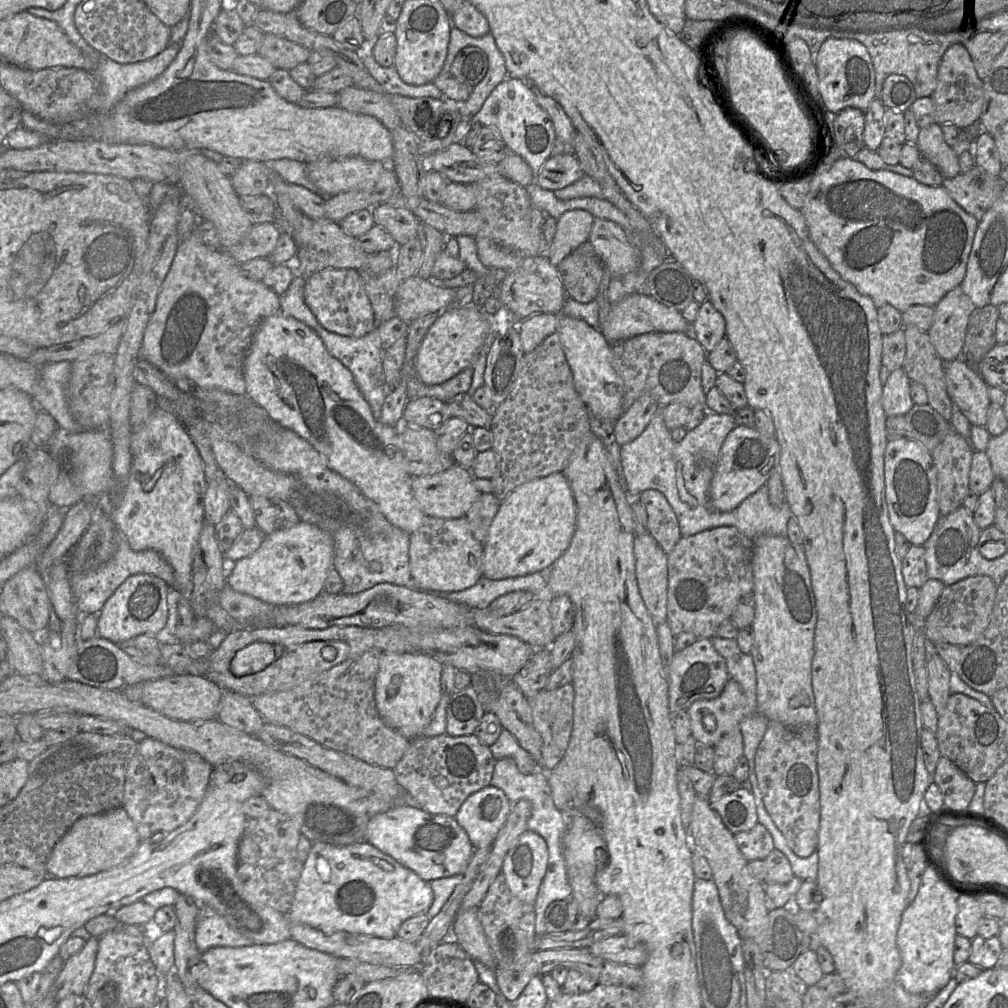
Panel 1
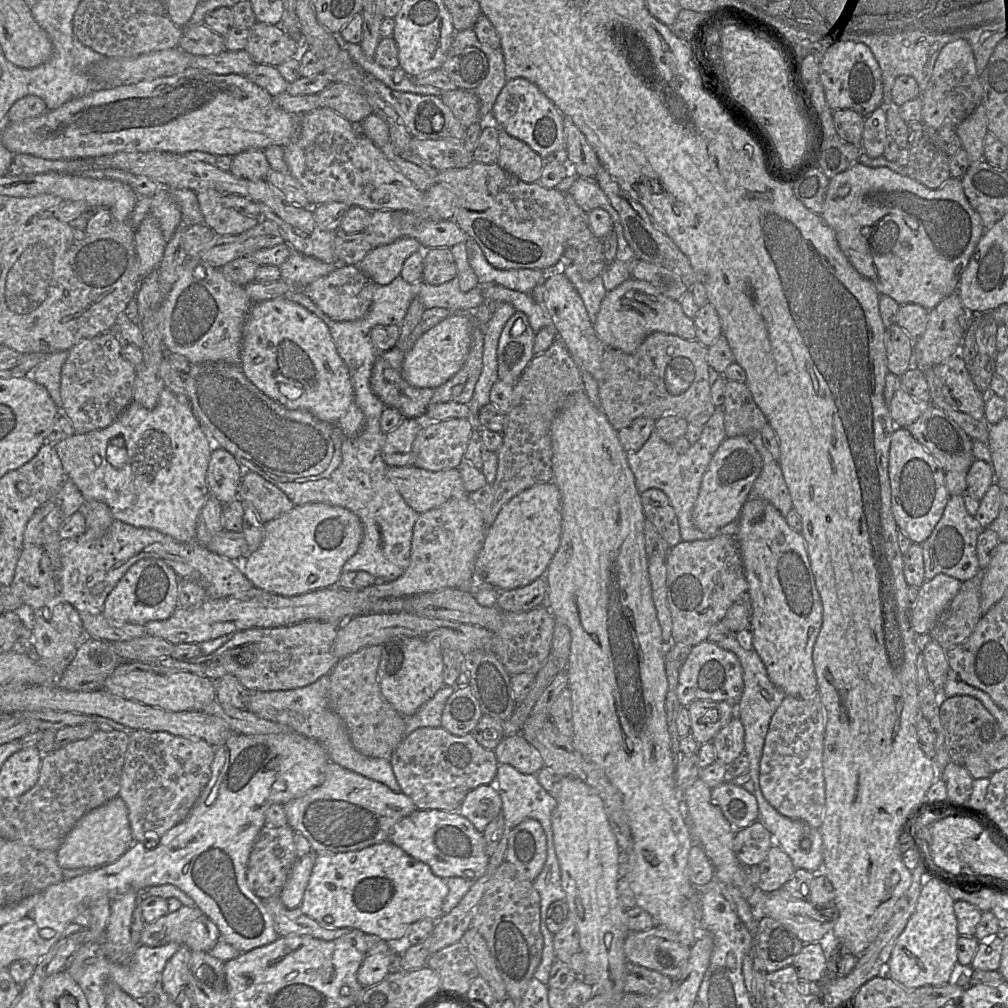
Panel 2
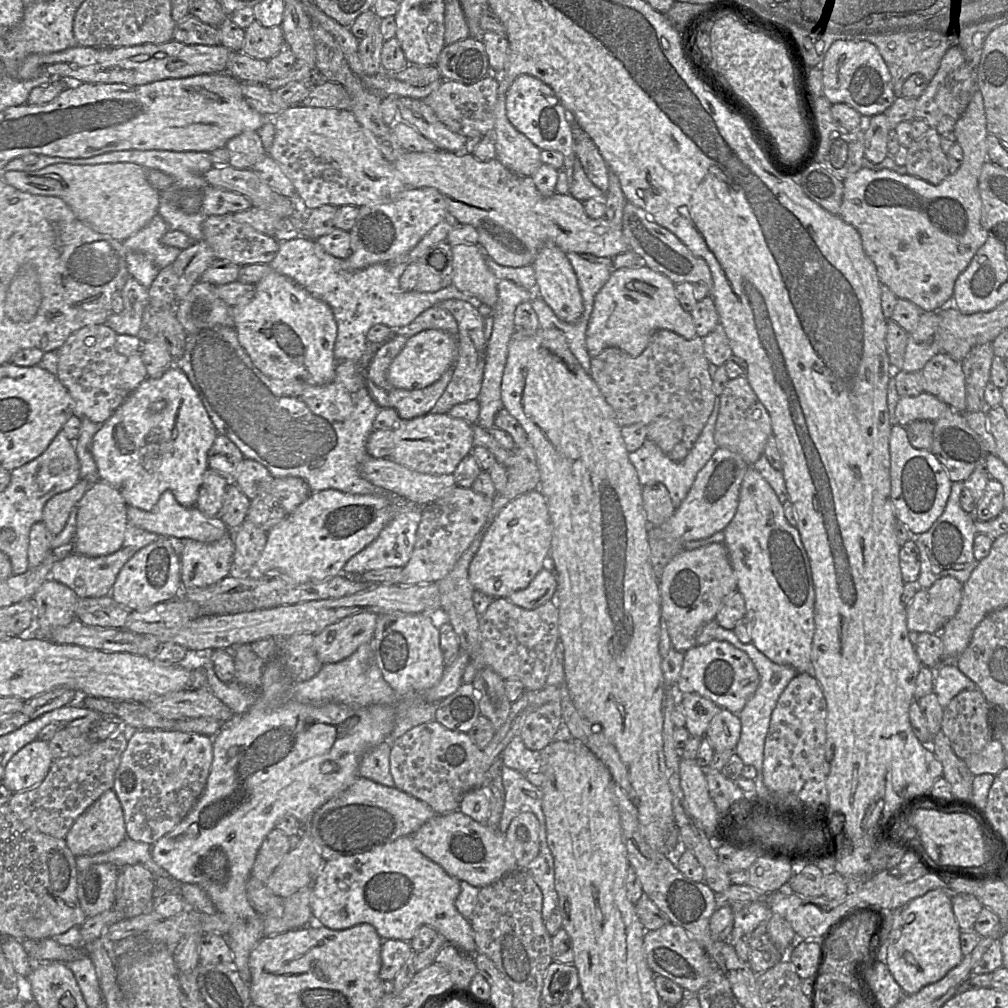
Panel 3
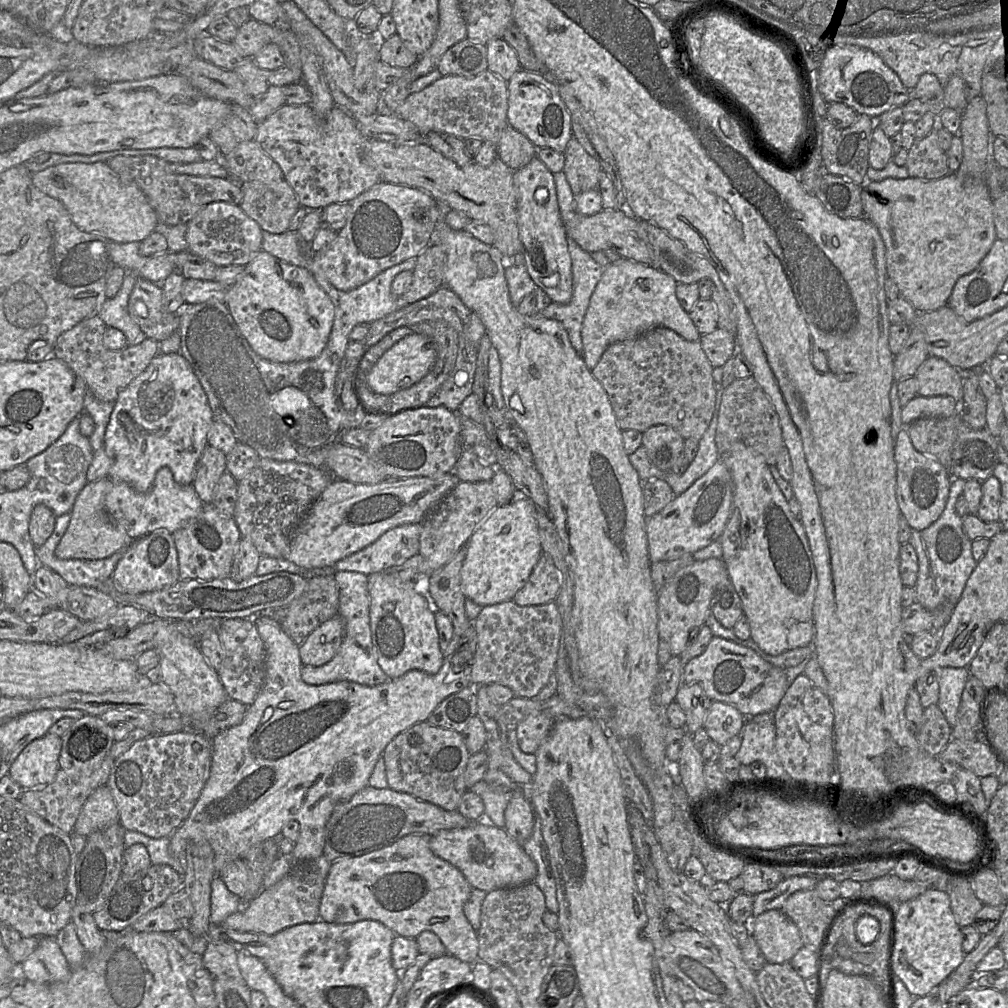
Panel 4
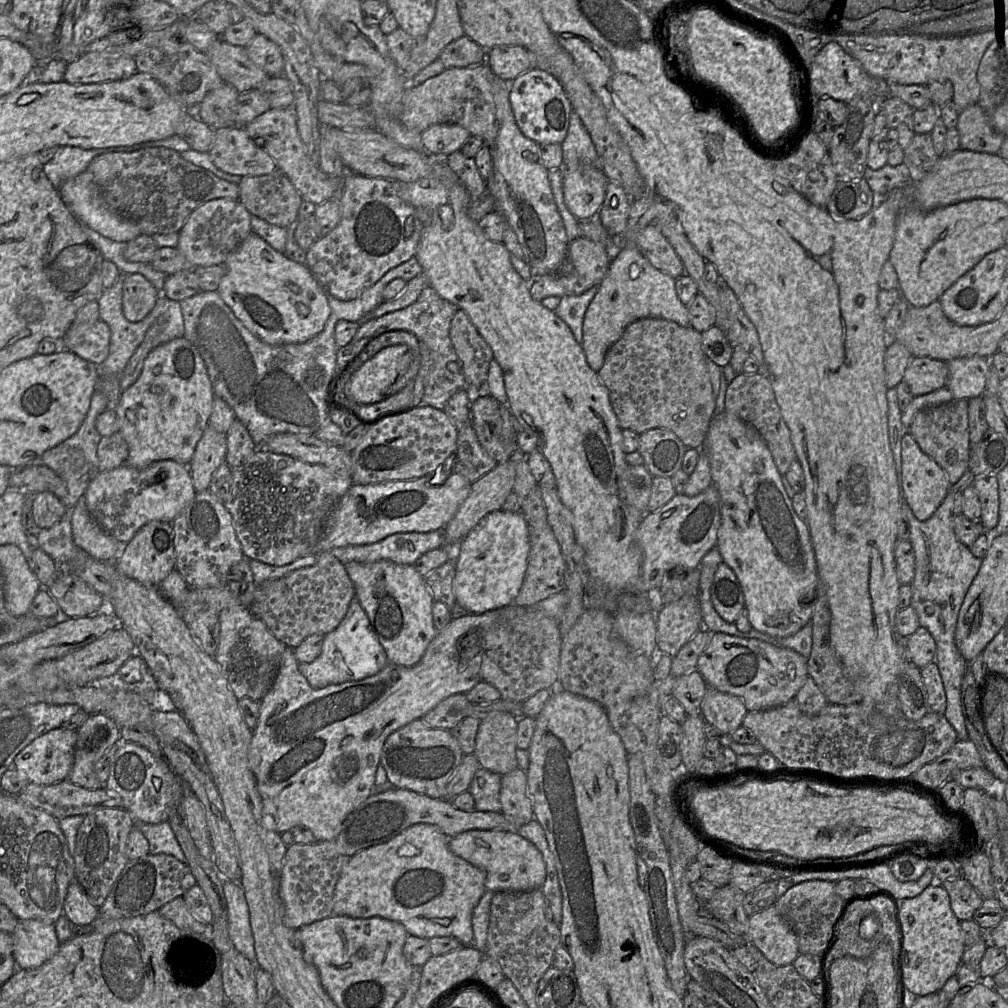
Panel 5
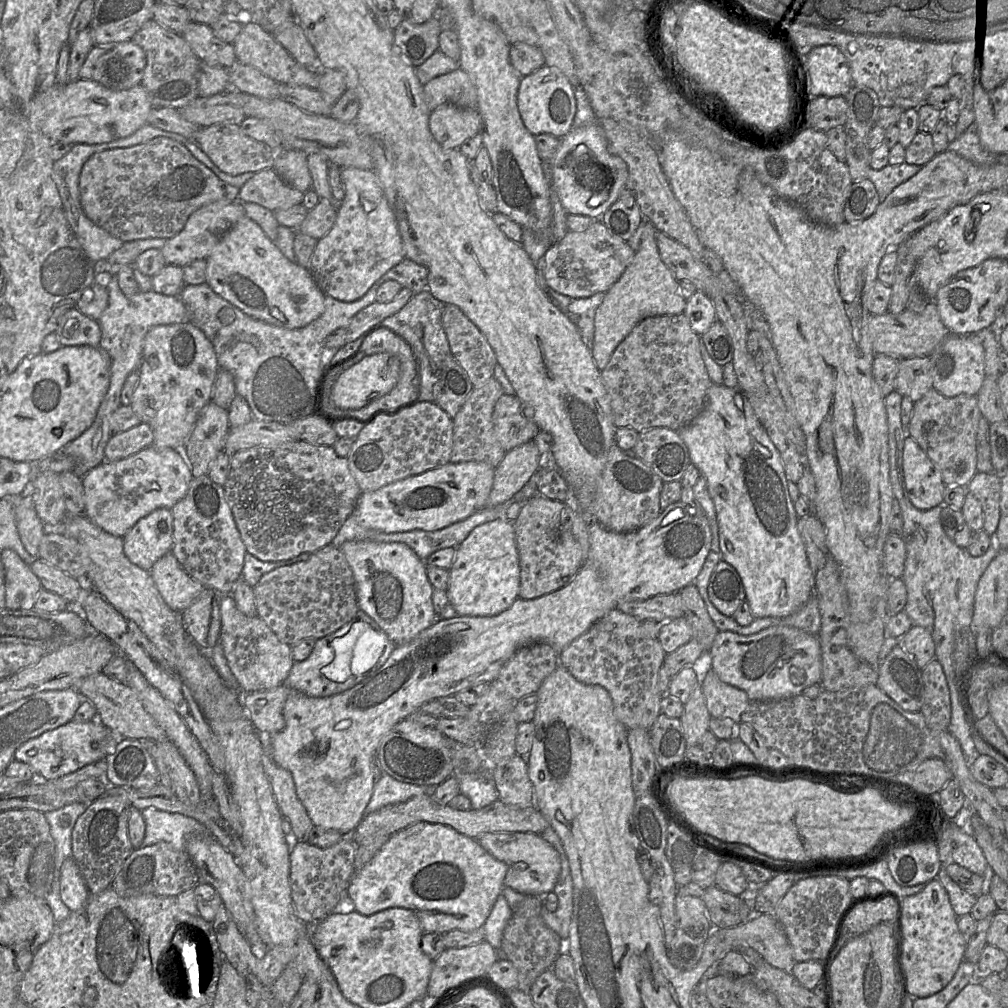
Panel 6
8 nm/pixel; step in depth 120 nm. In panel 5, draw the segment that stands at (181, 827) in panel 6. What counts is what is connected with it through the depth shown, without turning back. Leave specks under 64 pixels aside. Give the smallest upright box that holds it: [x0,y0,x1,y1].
[134,820,186,863]

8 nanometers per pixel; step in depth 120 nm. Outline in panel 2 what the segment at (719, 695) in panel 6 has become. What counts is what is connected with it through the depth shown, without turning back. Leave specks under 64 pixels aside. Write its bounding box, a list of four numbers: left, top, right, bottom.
[711,717,744,766]

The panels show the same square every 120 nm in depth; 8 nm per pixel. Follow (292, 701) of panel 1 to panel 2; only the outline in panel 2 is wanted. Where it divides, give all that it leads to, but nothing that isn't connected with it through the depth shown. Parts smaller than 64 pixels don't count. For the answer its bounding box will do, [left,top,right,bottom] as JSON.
[328,645,405,759]

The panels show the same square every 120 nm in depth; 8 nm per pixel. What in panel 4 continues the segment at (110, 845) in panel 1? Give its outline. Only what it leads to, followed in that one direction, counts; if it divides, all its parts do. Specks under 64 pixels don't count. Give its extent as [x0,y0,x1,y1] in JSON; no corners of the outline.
[73,785,120,837]

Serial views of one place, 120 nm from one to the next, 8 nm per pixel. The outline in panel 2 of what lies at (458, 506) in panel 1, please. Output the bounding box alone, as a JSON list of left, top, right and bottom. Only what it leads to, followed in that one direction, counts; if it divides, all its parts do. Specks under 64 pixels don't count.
[387,466,469,514]

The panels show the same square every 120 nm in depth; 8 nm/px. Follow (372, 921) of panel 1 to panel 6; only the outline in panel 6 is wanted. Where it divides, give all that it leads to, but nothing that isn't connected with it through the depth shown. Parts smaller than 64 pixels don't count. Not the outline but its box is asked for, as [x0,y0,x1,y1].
[346,822,507,934]

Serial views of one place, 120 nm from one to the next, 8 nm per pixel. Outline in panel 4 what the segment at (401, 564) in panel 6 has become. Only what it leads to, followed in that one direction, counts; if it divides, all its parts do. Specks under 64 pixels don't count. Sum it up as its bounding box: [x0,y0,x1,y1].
[368,571,443,679]

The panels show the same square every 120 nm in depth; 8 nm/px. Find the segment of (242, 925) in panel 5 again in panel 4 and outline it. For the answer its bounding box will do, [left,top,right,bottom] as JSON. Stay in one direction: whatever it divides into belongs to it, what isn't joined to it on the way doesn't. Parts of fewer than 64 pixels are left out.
[210,875,244,925]

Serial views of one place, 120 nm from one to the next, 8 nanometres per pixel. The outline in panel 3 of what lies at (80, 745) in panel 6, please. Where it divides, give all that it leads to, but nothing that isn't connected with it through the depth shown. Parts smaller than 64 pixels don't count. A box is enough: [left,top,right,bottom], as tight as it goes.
[2,739,52,794]

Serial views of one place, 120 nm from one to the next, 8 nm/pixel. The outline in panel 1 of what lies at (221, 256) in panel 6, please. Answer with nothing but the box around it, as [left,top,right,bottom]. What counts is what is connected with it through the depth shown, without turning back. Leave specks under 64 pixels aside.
[244,312,427,535]

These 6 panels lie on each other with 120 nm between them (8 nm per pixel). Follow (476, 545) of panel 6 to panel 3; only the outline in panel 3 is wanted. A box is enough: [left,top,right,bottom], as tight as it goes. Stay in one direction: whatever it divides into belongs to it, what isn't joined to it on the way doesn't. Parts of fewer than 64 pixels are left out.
[468,489,553,598]

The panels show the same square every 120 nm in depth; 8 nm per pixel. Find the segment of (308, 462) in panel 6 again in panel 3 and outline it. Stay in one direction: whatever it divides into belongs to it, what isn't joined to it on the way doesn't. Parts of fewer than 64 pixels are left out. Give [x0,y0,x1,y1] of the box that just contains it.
[246,477,311,533]

